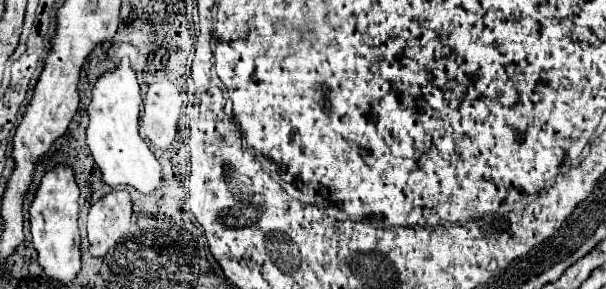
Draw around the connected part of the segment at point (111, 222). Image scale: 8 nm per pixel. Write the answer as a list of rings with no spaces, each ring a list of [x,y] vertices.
[[[111,190],[97,204],[91,206],[87,216],[87,236],[91,254],[101,258],[113,248],[131,222],[131,198],[127,190]]]

